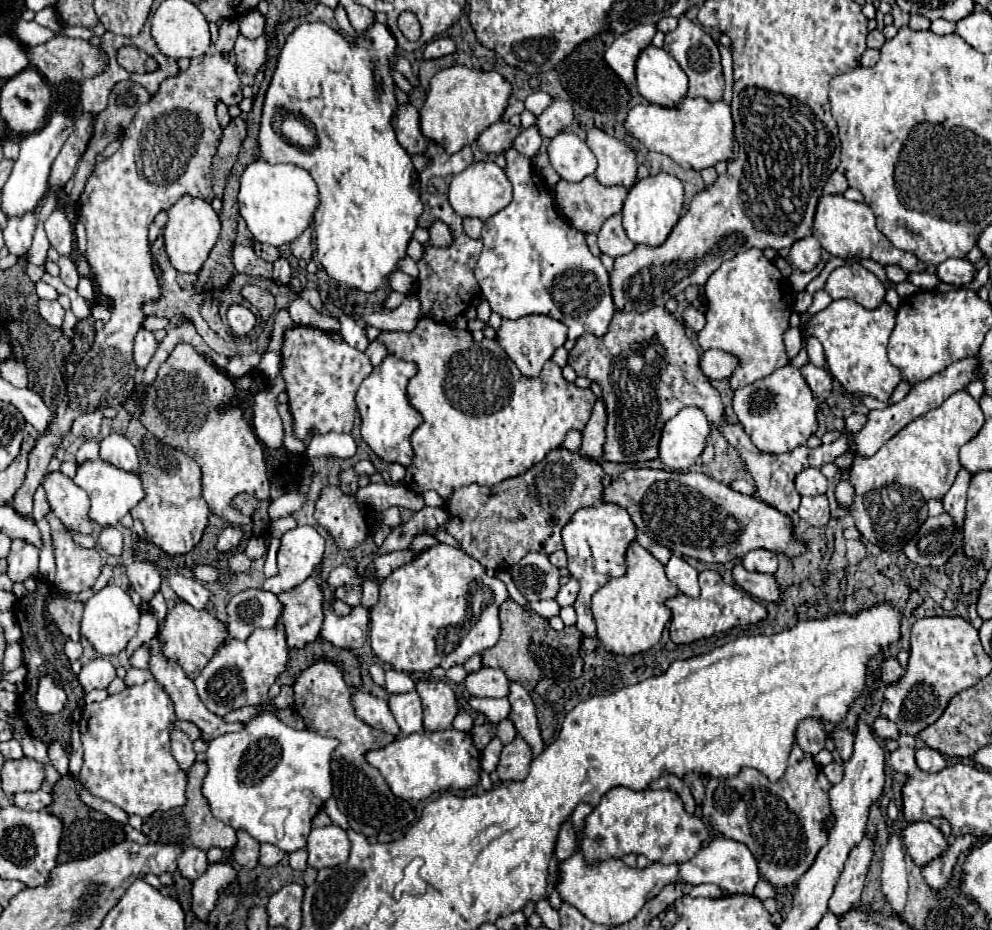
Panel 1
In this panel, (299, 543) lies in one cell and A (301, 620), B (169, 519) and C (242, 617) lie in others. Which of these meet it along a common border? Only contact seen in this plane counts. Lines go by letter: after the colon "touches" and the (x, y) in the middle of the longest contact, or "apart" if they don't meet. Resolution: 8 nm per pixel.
A: touches (295, 584)
B: apart
C: touches (269, 590)

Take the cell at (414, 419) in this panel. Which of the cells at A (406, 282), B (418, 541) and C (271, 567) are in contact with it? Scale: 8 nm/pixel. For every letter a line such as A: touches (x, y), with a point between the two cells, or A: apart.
A: apart
B: apart
C: apart

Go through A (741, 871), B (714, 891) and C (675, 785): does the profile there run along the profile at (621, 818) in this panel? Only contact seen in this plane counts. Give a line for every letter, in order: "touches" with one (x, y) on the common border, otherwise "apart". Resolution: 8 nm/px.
A: touches (695, 852)
B: apart
C: touches (678, 798)

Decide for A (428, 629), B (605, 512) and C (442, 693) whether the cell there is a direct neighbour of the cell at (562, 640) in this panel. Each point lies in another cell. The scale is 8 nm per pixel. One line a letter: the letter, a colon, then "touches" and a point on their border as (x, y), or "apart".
A: touches (500, 627)
B: touches (579, 630)
C: apart

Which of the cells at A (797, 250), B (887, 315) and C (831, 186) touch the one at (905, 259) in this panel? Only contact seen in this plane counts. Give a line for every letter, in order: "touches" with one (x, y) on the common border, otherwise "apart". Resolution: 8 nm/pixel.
A: touches (818, 240)
B: apart
C: touches (833, 193)

